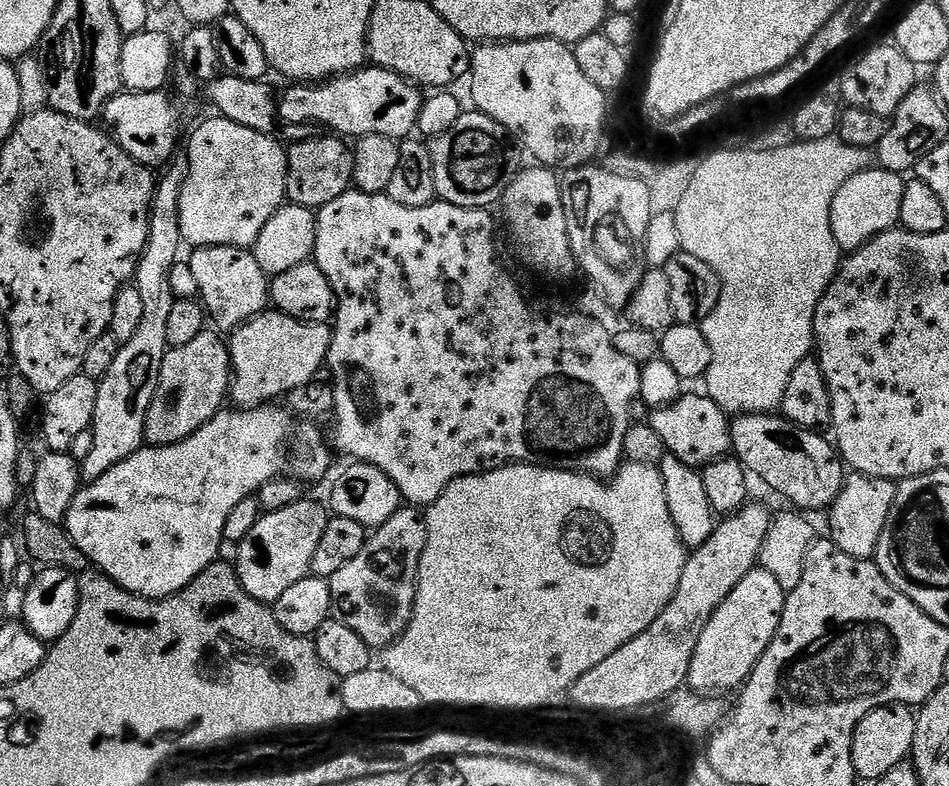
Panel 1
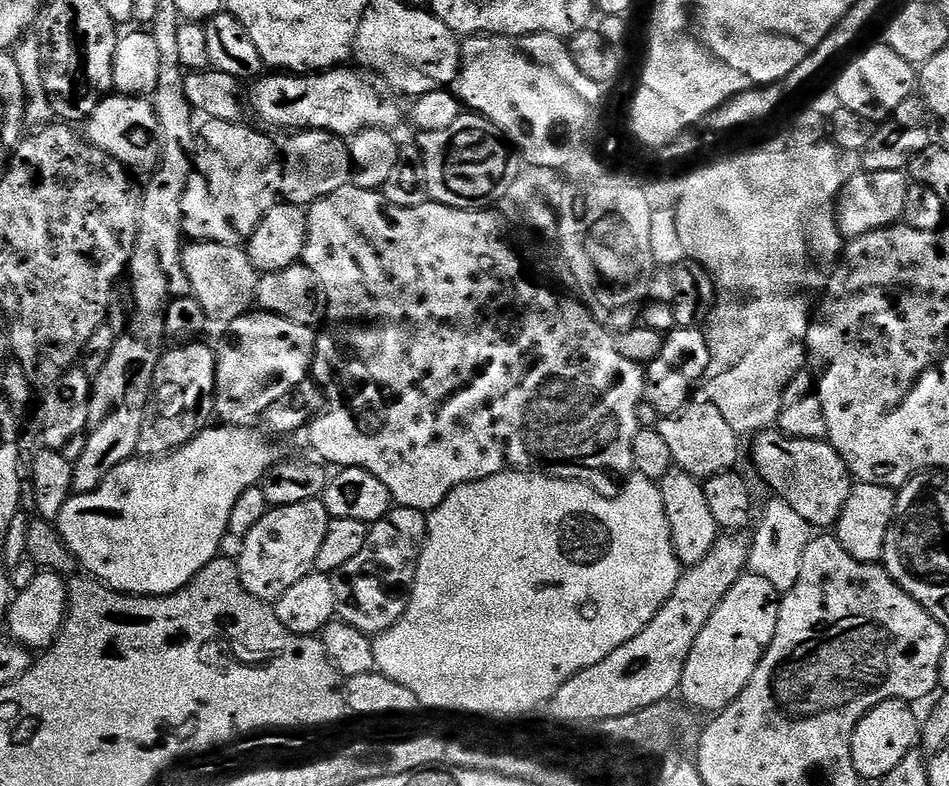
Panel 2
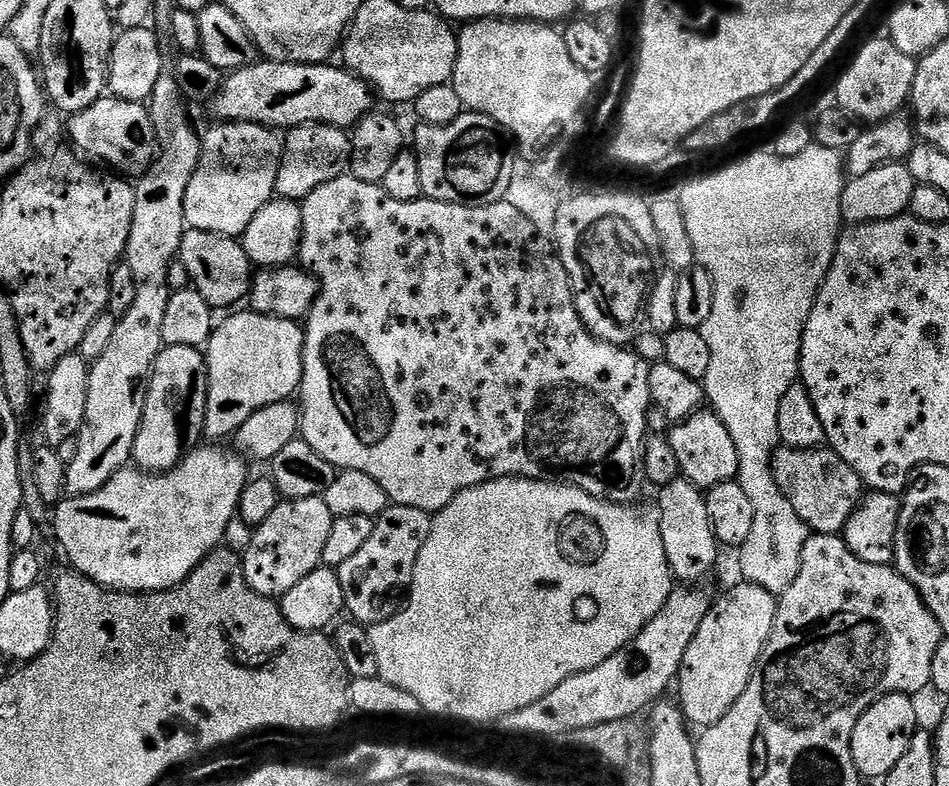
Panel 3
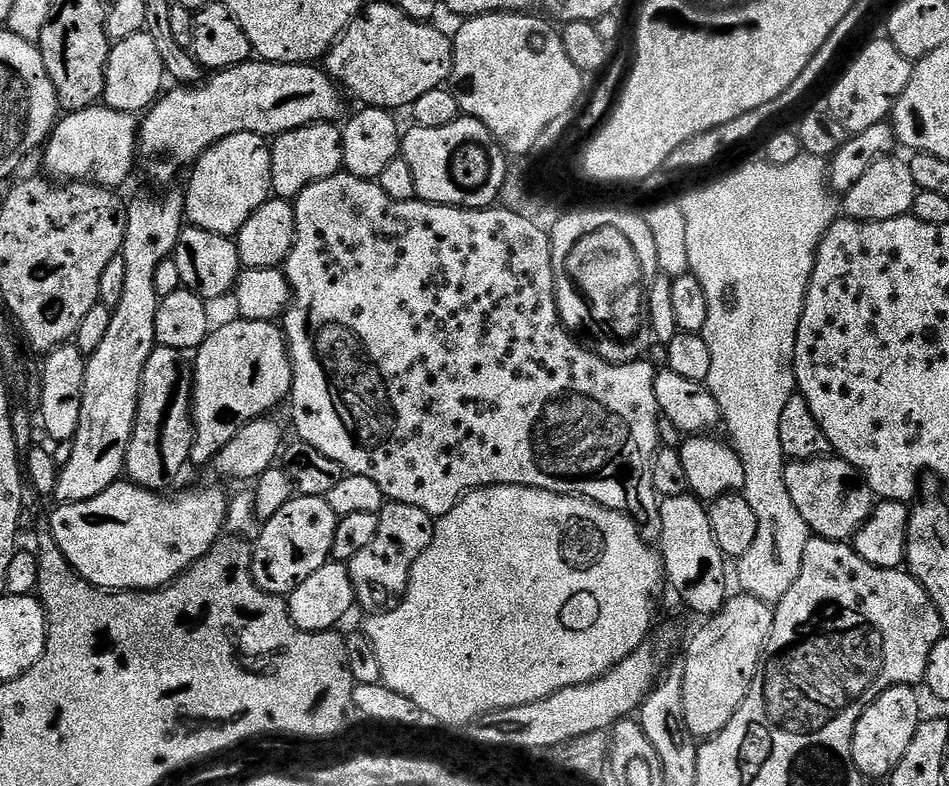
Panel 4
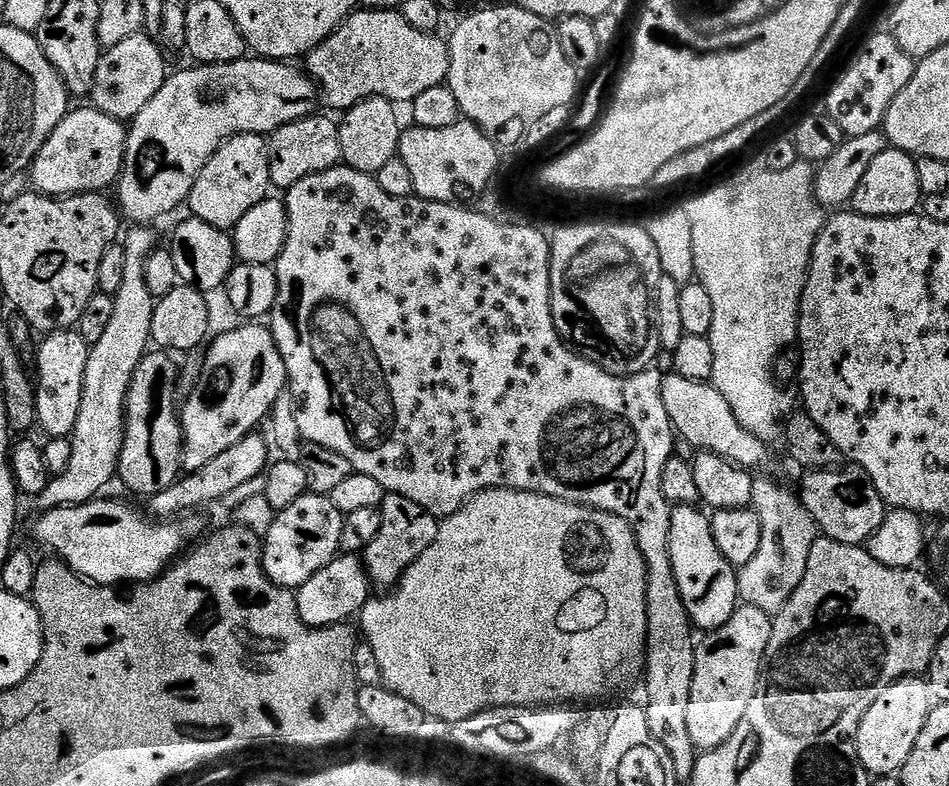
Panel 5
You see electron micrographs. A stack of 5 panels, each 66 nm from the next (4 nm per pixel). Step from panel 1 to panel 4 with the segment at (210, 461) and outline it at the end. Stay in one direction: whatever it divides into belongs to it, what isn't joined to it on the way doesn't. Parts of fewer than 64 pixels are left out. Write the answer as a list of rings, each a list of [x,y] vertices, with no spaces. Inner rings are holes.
[[[131,482],[112,484],[86,502],[59,505],[50,531],[76,573],[109,590],[162,588],[205,556],[225,531],[228,503],[216,488],[192,488],[173,500]]]

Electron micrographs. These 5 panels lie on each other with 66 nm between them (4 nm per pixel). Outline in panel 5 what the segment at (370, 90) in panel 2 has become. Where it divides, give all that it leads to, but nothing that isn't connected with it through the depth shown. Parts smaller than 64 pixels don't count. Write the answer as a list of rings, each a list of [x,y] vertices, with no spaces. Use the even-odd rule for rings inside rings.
[[[245,58],[243,60],[235,60],[234,62],[226,62],[225,64],[196,64],[192,68],[184,68],[181,72],[176,72],[165,79],[163,86],[158,90],[158,94],[154,94],[154,98],[150,98],[150,102],[146,102],[146,106],[142,106],[142,110],[136,116],[133,116],[128,128],[128,145],[126,146],[126,154],[124,155],[124,168],[120,172],[118,189],[120,188],[120,200],[118,199],[118,208],[125,217],[128,216],[140,226],[148,226],[152,220],[160,220],[163,216],[168,216],[175,210],[179,204],[183,205],[187,201],[188,196],[194,190],[194,182],[198,182],[198,174],[202,174],[202,170],[206,166],[206,162],[210,162],[210,158],[214,158],[214,154],[227,140],[242,134],[254,134],[255,136],[267,137],[274,130],[278,130],[282,126],[286,126],[295,120],[301,120],[307,116],[313,115],[317,111],[318,105],[318,89],[316,81],[308,75],[307,71],[300,72],[288,62],[278,60],[265,60],[263,58]]]

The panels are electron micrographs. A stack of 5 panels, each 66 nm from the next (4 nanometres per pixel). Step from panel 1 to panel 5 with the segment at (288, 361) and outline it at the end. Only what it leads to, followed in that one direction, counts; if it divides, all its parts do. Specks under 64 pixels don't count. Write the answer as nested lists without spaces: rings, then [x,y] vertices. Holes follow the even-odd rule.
[[[241,323],[207,345],[208,353],[202,356],[201,380],[179,409],[180,424],[184,427],[185,473],[202,470],[206,462],[214,462],[218,454],[253,435],[259,429],[256,427],[269,419],[278,396],[286,389],[286,362],[272,337],[271,327],[262,325]]]

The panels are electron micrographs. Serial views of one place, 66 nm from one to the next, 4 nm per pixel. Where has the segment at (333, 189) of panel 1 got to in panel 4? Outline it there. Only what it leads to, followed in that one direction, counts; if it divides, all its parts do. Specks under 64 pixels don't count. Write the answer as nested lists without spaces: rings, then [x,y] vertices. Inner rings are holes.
[[[332,122],[307,124],[298,130],[284,132],[271,141],[273,197],[295,201],[306,186],[314,186],[314,182],[322,182],[322,178],[341,172],[344,167],[344,133],[336,126]]]

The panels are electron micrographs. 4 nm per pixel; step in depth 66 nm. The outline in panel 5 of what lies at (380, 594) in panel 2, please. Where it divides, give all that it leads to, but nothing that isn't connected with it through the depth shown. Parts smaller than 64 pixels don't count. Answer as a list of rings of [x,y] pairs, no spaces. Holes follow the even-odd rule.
[[[393,492],[385,495],[379,509],[382,527],[374,537],[374,542],[364,548],[362,563],[364,571],[368,573],[368,583],[373,589],[392,590],[406,574],[408,567],[418,562],[420,555],[426,551],[426,546],[430,546],[438,538],[440,520],[434,514],[422,510],[418,502],[410,502],[410,498],[402,498],[402,494]]]

